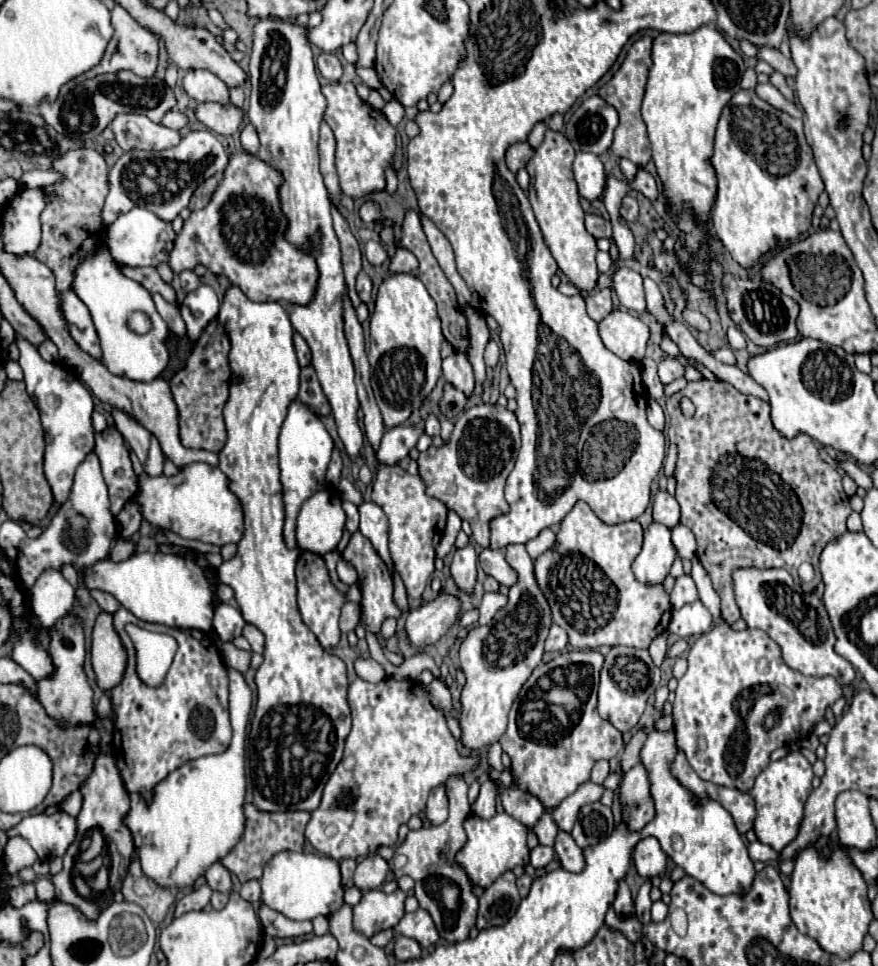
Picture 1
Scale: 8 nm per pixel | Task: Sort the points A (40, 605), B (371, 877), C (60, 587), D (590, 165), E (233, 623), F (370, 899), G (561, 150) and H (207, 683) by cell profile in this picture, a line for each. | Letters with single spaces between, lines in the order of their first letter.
A C
B
D
E
F
G
H

